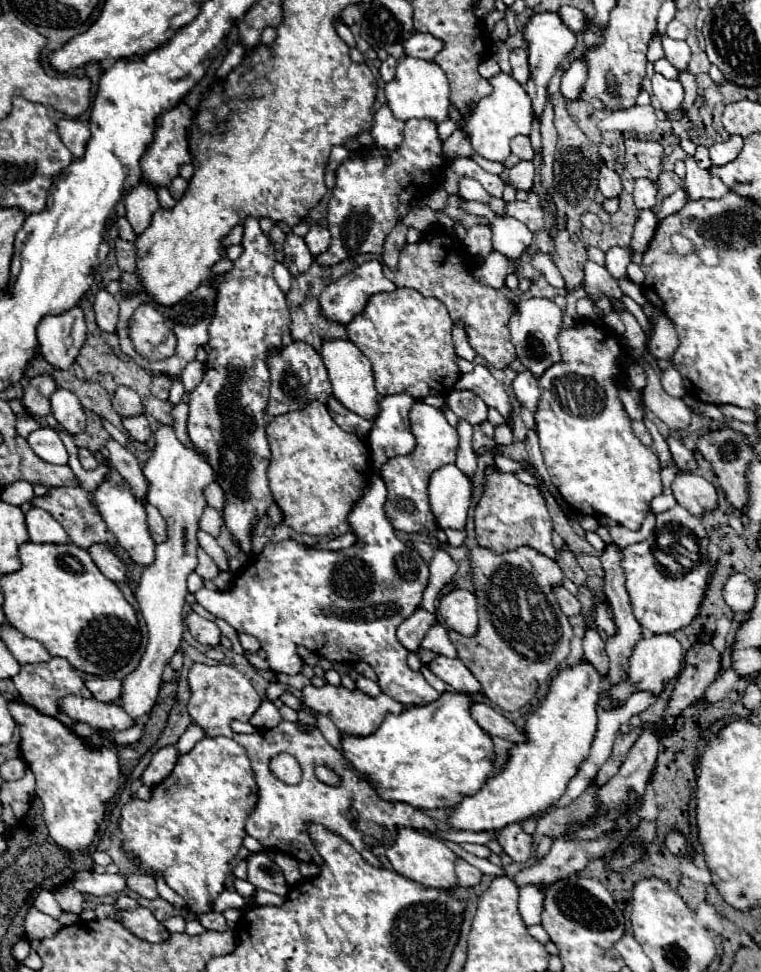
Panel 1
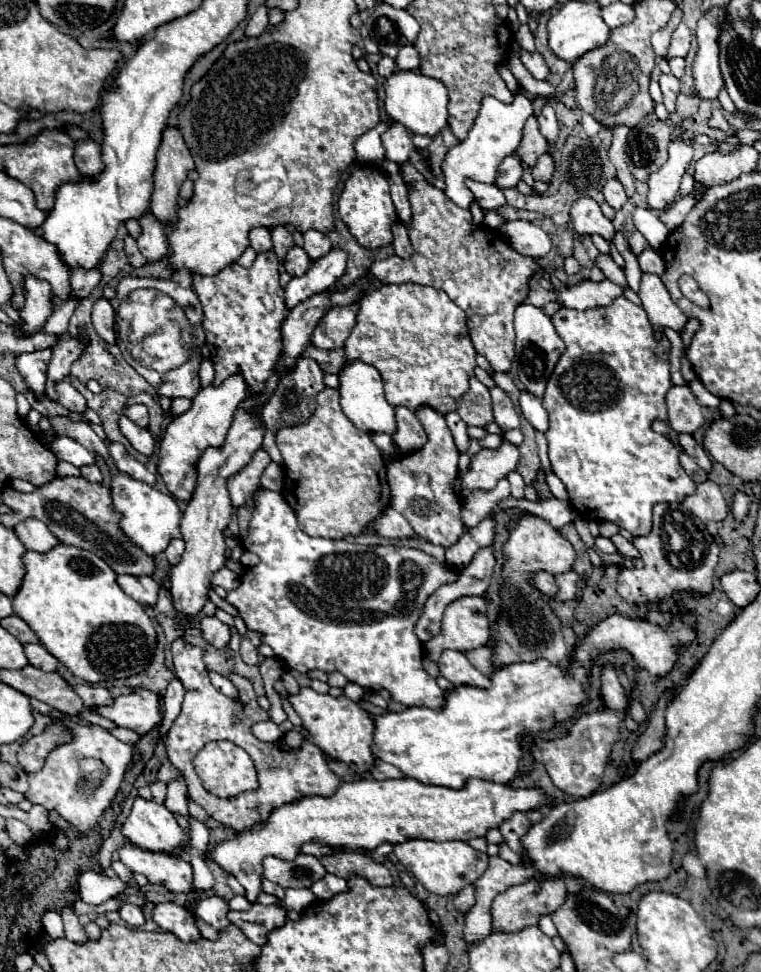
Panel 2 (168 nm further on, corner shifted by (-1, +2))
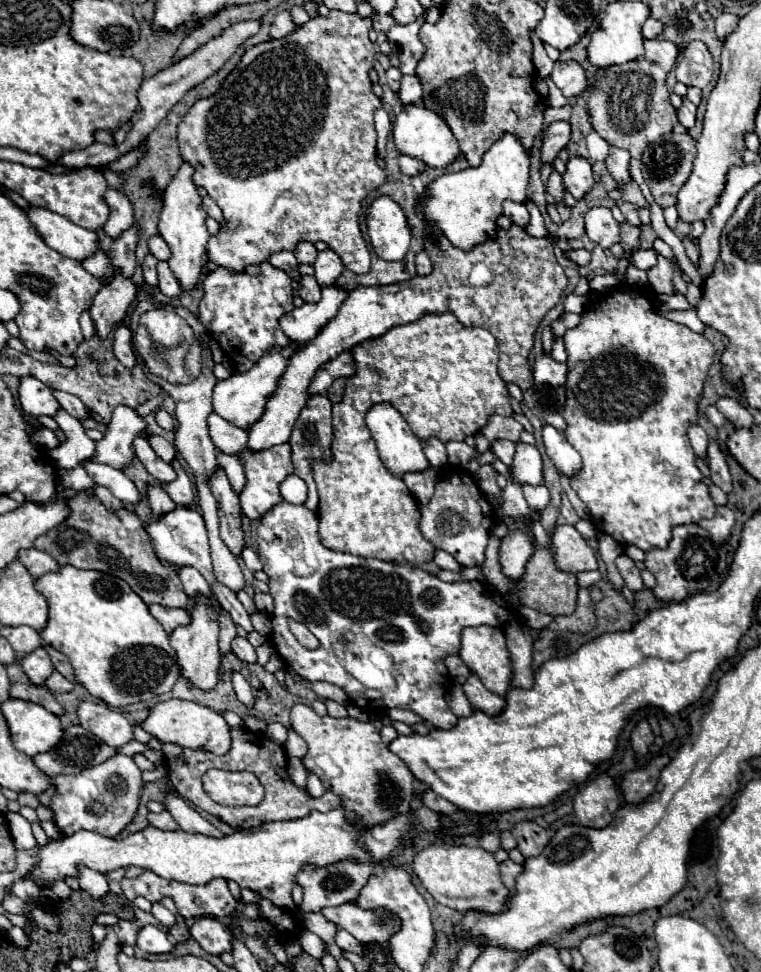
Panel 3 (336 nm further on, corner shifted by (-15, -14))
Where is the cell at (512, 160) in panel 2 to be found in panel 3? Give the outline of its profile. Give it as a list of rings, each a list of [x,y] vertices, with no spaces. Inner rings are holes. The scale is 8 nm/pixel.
[[[554,122],[544,128],[542,146],[540,146],[540,160],[542,164],[552,164],[560,148],[564,148],[570,140],[570,124],[568,122]]]

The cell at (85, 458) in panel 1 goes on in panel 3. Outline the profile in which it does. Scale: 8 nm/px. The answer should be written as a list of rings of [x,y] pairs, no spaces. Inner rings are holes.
[[[96,486],[96,498],[100,498],[100,502],[108,508],[108,510],[118,510],[118,508],[122,508],[124,506],[124,502],[122,500],[118,500],[108,488],[104,488],[104,486]]]

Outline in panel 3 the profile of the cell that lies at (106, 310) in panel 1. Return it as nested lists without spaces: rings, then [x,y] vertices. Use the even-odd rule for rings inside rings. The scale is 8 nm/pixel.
[[[124,324],[116,326],[114,330],[114,356],[128,368],[136,364],[136,354],[132,348],[132,332]]]

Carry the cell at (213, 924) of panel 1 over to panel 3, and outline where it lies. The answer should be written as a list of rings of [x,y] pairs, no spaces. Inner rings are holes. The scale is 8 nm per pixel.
[[[346,902],[334,908],[322,908],[322,914],[326,920],[350,932],[360,944],[376,942],[386,950],[390,934],[398,928],[398,920],[394,920],[390,914],[384,914],[380,910],[368,912],[354,902]]]

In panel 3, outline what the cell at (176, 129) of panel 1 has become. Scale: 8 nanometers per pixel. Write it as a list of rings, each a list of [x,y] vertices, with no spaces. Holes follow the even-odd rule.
[[[182,162],[182,166],[178,168],[176,176],[170,180],[168,188],[164,190],[162,196],[162,214],[160,214],[160,236],[166,240],[166,244],[170,246],[170,260],[168,266],[174,272],[174,276],[178,278],[182,290],[190,290],[198,278],[200,278],[200,270],[204,266],[204,256],[206,256],[206,244],[208,244],[208,230],[206,230],[206,212],[202,208],[202,198],[198,194],[198,186],[192,180],[192,172],[194,168],[188,162]]]

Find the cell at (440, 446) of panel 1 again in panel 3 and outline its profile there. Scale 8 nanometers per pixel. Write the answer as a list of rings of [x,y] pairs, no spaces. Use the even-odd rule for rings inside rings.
[[[460,470],[460,472],[450,472],[448,476],[438,480],[436,492],[430,498],[430,502],[426,504],[418,502],[418,512],[420,512],[420,532],[430,544],[452,554],[456,562],[462,566],[474,566],[484,562],[488,528],[494,526],[496,514],[492,504],[486,502],[480,488],[470,478],[470,474]]]

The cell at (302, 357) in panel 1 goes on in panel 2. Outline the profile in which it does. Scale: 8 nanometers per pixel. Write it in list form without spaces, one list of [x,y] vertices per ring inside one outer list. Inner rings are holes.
[[[310,358],[298,360],[296,368],[290,370],[284,378],[278,380],[276,390],[274,390],[274,396],[270,398],[270,402],[262,410],[262,422],[266,424],[266,436],[264,436],[262,448],[270,454],[272,462],[276,462],[282,468],[284,468],[284,460],[282,460],[280,450],[276,446],[276,432],[280,428],[286,428],[286,426],[298,426],[298,424],[306,422],[314,414],[316,394],[324,388],[324,380],[322,378],[324,378],[324,372],[318,368],[318,364],[314,360],[310,360]]]

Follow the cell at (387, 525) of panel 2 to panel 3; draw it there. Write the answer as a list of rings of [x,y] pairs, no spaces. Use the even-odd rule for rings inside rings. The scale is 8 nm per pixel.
[[[436,550],[432,560],[434,560],[436,566],[440,566],[440,568],[444,568],[444,570],[460,570],[460,564],[458,564],[450,554],[446,554],[444,550]]]

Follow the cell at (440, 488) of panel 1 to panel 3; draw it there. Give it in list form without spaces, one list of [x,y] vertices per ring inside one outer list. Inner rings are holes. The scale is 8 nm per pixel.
[[[518,442],[516,456],[510,468],[510,478],[516,484],[540,484],[542,482],[542,458],[536,446]]]

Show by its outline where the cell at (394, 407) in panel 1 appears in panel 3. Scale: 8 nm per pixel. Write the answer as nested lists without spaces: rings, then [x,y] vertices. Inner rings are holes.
[[[428,438],[428,440],[422,440],[422,448],[424,448],[424,454],[426,454],[428,462],[434,468],[442,468],[442,466],[448,464],[448,456],[446,456],[444,442],[440,442],[436,438]]]

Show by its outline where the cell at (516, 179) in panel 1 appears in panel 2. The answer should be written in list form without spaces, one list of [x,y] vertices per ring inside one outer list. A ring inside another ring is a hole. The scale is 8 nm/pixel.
[[[546,152],[538,164],[532,168],[532,176],[534,180],[544,180],[544,182],[552,182],[552,174],[556,170],[556,164],[554,164],[554,158]]]

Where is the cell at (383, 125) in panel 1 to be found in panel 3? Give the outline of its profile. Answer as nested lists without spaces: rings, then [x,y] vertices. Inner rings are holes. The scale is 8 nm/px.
[[[404,154],[398,158],[398,164],[400,164],[402,174],[406,174],[406,176],[416,176],[416,174],[424,172],[424,168],[426,168],[426,164],[422,160],[416,160],[416,158],[404,156]]]

